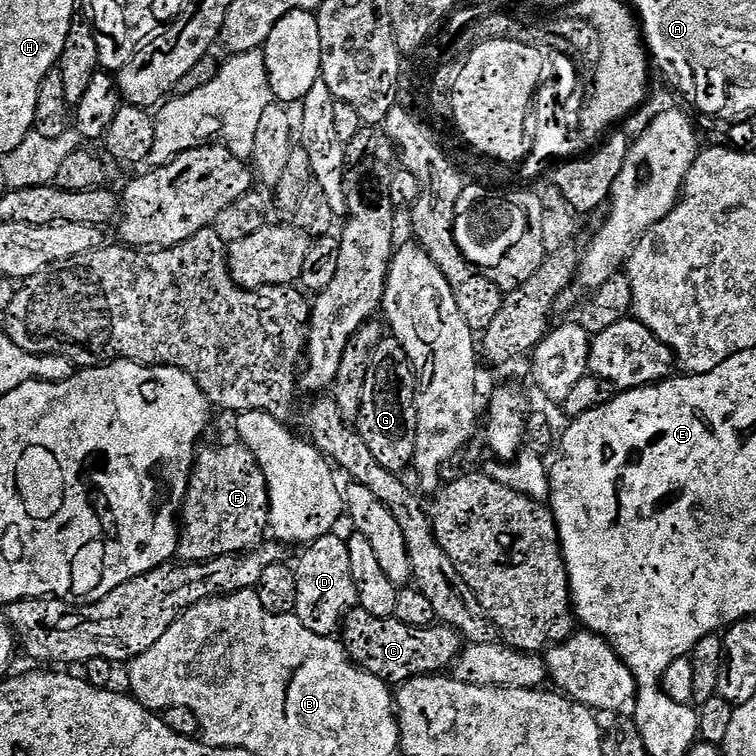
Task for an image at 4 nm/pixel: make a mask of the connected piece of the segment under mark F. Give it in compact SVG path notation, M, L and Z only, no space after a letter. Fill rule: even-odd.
M239 442L206 448L200 454L197 453L191 472L192 482L198 486L198 498L201 501L198 508L200 530L203 538L210 543L210 550L217 554L238 554L253 547L260 532L264 532L267 527L268 489L251 451Z

